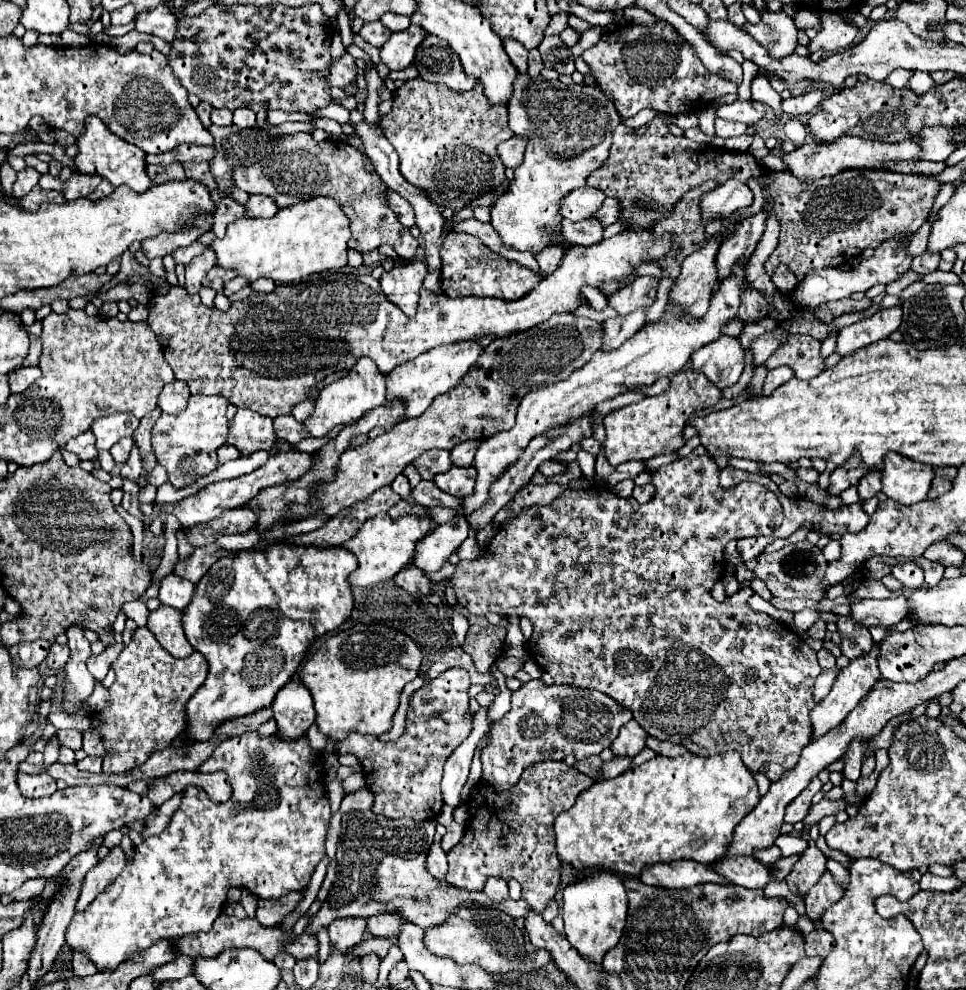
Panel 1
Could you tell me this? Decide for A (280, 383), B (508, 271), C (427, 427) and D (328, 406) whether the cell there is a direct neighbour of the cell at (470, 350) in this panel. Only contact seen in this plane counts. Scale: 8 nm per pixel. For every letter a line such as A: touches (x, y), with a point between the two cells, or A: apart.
A: touches (431, 349)
B: apart
C: touches (447, 390)
D: touches (385, 387)

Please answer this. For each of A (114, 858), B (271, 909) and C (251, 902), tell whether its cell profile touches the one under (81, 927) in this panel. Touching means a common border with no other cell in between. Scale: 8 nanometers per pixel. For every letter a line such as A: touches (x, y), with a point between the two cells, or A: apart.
A: touches (104, 889)
B: touches (281, 896)
C: touches (252, 893)

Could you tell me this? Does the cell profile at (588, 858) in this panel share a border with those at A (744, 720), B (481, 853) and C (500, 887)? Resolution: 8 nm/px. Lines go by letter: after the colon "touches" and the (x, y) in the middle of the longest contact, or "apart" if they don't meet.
A: touches (725, 753)
B: touches (563, 812)
C: apart

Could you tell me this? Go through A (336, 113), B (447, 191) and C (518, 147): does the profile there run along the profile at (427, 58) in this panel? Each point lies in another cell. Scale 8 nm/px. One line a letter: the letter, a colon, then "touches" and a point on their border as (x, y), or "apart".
A: apart
B: touches (448, 86)
C: apart

